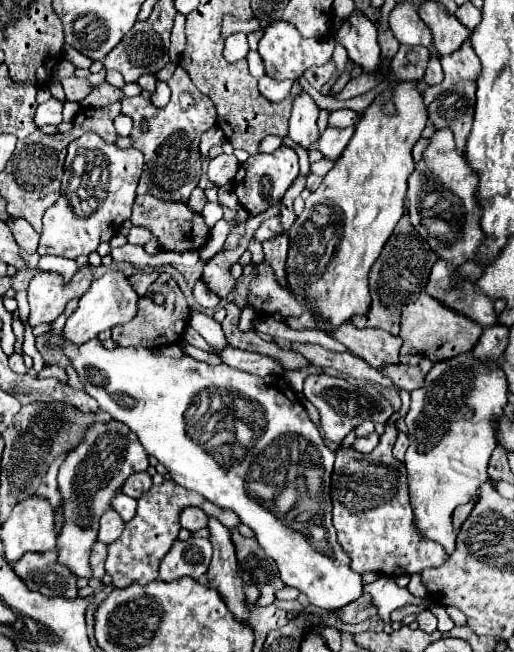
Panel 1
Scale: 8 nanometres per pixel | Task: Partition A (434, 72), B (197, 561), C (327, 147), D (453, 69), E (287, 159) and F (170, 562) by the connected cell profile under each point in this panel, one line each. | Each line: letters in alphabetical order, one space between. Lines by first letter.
A
B F
C
D
E

